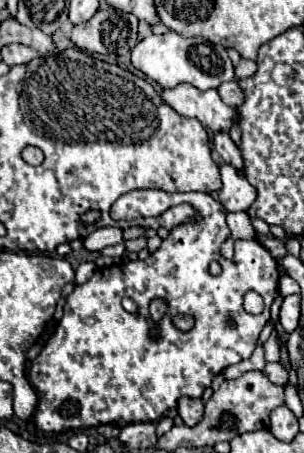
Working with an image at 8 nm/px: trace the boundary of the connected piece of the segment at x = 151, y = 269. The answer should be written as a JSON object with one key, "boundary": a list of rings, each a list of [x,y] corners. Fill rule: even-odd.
{"boundary":[[[133,190],[133,192],[129,192],[129,194],[123,194],[123,196],[111,206],[111,218],[113,218],[113,220],[127,220],[127,218],[161,216],[161,214],[163,214],[165,210],[169,210],[171,206],[177,206],[177,204],[181,203],[193,204],[193,210],[197,212],[197,218],[187,220],[187,222],[179,224],[177,228],[173,228],[173,230],[169,232],[169,236],[163,240],[163,244],[161,244],[147,260],[135,260],[135,262],[123,262],[123,264],[119,264],[119,266],[99,268],[99,270],[95,270],[95,274],[91,276],[91,280],[87,280],[85,284],[75,286],[73,292],[65,298],[63,318],[61,318],[61,322],[59,322],[55,334],[47,340],[45,348],[43,348],[43,350],[39,352],[39,356],[31,362],[31,368],[29,368],[29,374],[27,374],[31,386],[33,386],[35,392],[37,392],[37,408],[35,408],[35,414],[33,414],[33,420],[35,420],[37,430],[49,434],[49,432],[63,432],[63,430],[79,430],[79,428],[99,426],[99,424],[127,426],[127,424],[135,424],[135,422],[157,422],[157,420],[163,418],[169,410],[175,410],[175,408],[177,408],[177,400],[179,400],[179,398],[183,398],[183,396],[187,396],[187,398],[201,398],[201,396],[203,396],[203,390],[205,390],[207,386],[211,386],[211,380],[213,380],[219,372],[223,372],[227,366],[237,364],[237,362],[241,362],[241,360],[245,360],[245,358],[249,358],[249,356],[253,354],[255,344],[257,344],[257,338],[259,338],[259,334],[261,334],[265,322],[269,320],[269,306],[271,306],[271,302],[273,302],[273,298],[275,298],[275,294],[277,294],[277,286],[279,286],[279,272],[277,272],[277,268],[275,268],[277,262],[273,260],[273,256],[269,254],[269,250],[267,250],[265,246],[261,246],[255,238],[251,238],[251,240],[235,240],[235,254],[233,254],[233,258],[225,258],[225,256],[221,254],[221,244],[231,236],[231,232],[229,232],[229,228],[227,228],[227,224],[225,224],[225,210],[223,210],[223,206],[221,206],[217,200],[213,200],[209,194],[203,194],[203,192],[169,193],[163,192],[163,190]],[[213,260],[217,260],[217,262],[221,264],[223,274],[219,274],[219,276],[211,276],[211,274],[209,274],[207,268],[209,268],[209,262],[213,262]],[[249,290],[261,294],[263,300],[265,300],[265,310],[263,310],[259,316],[247,314],[245,308],[243,308],[243,296],[245,296]],[[125,296],[129,296],[131,300],[135,300],[135,302],[139,304],[139,316],[131,316],[129,312],[123,310],[121,300],[123,300]],[[155,298],[161,298],[161,300],[167,302],[167,312],[165,312],[165,316],[163,316],[161,322],[159,322],[159,326],[161,326],[161,338],[151,342],[151,338],[149,338],[149,328],[153,326],[153,320],[151,320],[151,316],[149,316],[149,304],[151,304]],[[175,314],[189,314],[189,316],[193,316],[193,318],[195,318],[193,330],[189,330],[189,332],[185,332],[185,334],[179,332],[179,330],[171,324],[171,318],[173,318]]]}

